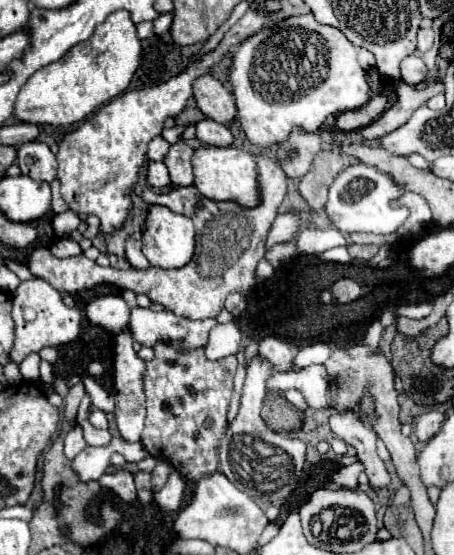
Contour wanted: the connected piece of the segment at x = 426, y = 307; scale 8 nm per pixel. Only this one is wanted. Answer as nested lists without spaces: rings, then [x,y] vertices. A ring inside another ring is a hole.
[[[424,302],[419,304],[402,304],[396,307],[396,314],[412,319],[423,319],[431,313],[432,309],[432,302]]]

